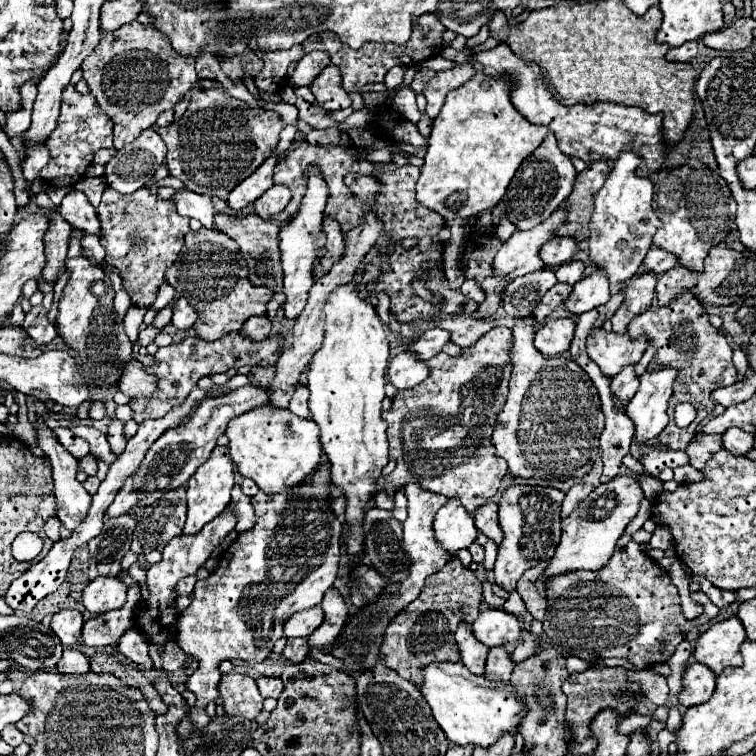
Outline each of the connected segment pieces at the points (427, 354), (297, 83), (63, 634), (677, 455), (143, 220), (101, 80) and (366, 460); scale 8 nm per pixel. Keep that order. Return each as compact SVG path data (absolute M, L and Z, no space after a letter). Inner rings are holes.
M434 327L434 329L428 329L422 335L414 337L410 341L410 345L408 345L408 351L414 353L414 355L418 355L418 359L428 361L436 353L440 353L442 347L444 347L444 343L448 343L448 341L450 341L448 339L448 331Z
M324 51L306 53L306 55L298 61L294 73L290 75L290 85L292 85L294 89L296 89L296 87L310 87L312 81L320 75L320 71L322 71L324 67L328 67L328 65L330 65L328 53L324 53Z
M62 609L52 617L52 629L60 637L62 645L78 643L82 635L82 625L84 625L82 613L74 609Z
M646 445L644 447L646 457L640 459L642 465L648 469L648 473L652 473L654 477L664 469L664 467L678 467L678 465L688 465L688 455L686 451L670 451L658 445Z
M106 187L98 207L98 219L102 225L100 241L106 249L106 261L120 271L122 285L132 303L138 307L150 307L156 299L158 287L166 281L166 269L176 261L184 245L184 235L190 231L190 219L176 213L172 199L160 199L146 187L130 195Z
M128 23L112 33L104 33L96 51L88 55L84 61L84 79L90 85L90 93L96 95L98 105L104 109L104 113L112 119L114 123L114 147L120 149L126 143L132 143L144 129L152 127L158 119L158 115L166 109L174 109L174 105L194 87L198 81L198 75L194 71L194 57L192 55L180 55L172 53L172 45L164 33L160 33L152 25L142 25L142 23ZM152 55L160 59L168 67L152 67Z
M352 281L332 291L328 297L324 305L324 343L312 357L306 385L310 391L310 419L320 427L320 445L330 463L332 483L338 485L346 497L342 539L346 541L346 551L352 561L356 561L364 549L362 525L366 503L374 497L376 481L390 461L386 439L388 425L382 419L390 347L376 309L364 303L358 293L358 285Z

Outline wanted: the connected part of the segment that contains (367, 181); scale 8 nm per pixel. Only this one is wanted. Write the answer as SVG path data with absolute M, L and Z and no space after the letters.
M349 173L344 177L344 183L346 187L352 189L352 193L364 201L364 203L372 203L376 191L380 189L380 183L376 183L376 179L372 177L364 177L364 175L359 175L356 173Z

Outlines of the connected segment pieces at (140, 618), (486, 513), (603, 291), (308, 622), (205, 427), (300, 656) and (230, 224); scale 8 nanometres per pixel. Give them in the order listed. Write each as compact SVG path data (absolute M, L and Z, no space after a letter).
M226 507L220 517L216 517L212 523L208 523L208 527L204 527L204 531L200 531L200 535L180 535L180 537L174 537L166 549L162 551L162 561L160 563L154 563L150 569L148 569L148 589L150 589L150 599L146 603L140 603L138 607L138 615L134 619L134 625L140 627L146 637L150 641L154 641L160 651L164 649L164 643L170 639L170 637L176 637L176 623L178 623L178 617L180 613L176 611L176 593L174 593L174 585L186 577L186 575L194 575L204 563L206 559L210 557L210 553L214 551L214 547L230 533L234 531L238 523L238 515L232 507Z
M488 503L484 507L478 507L478 511L474 513L474 525L480 533L484 533L488 539L492 539L496 545L502 543L504 533L498 525L498 505Z
M594 271L586 279L580 279L580 283L574 285L572 295L566 299L564 307L572 315L582 315L584 311L590 311L594 307L604 305L610 299L608 279L602 275L602 271Z
M312 607L300 613L294 613L286 625L284 625L284 635L286 637L308 637L312 631L316 631L324 621L324 611L322 607Z
M244 385L236 391L230 391L224 397L204 399L204 403L198 405L198 409L192 413L192 417L186 425L164 431L160 435L160 439L152 443L152 447L148 449L140 467L136 469L136 473L126 479L126 483L118 491L112 507L108 507L108 517L126 515L136 505L146 507L152 501L158 501L164 493L186 483L194 475L194 471L202 463L208 461L212 449L216 447L216 439L226 431L228 423L234 417L240 417L244 411L250 411L254 407L262 407L266 403L268 403L268 391L264 391L264 387L252 387L252 385Z
M288 639L286 649L284 649L284 657L292 663L300 663L304 661L308 655L308 641L306 639Z
M216 215L216 229L224 231L240 245L240 251L250 269L250 281L254 285L270 287L272 291L282 291L282 265L280 265L280 251L278 251L280 225L276 225L274 221L264 221L258 215L248 215L248 217Z

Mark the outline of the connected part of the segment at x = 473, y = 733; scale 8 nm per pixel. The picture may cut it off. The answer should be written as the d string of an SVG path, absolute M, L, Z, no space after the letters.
M432 663L424 669L422 695L432 707L436 723L454 745L492 747L504 733L518 733L526 715L526 705L510 683L494 683L486 677L472 675L464 663Z

